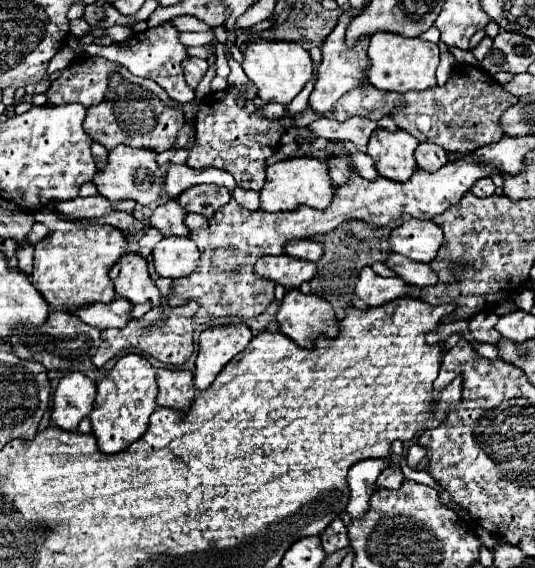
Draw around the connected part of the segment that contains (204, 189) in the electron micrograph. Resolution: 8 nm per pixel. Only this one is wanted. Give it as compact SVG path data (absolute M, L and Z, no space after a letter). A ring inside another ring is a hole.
M215 184L193 186L177 198L181 208L185 208L187 212L201 214L205 218L211 218L229 200L231 200L231 192L225 186L215 186Z

